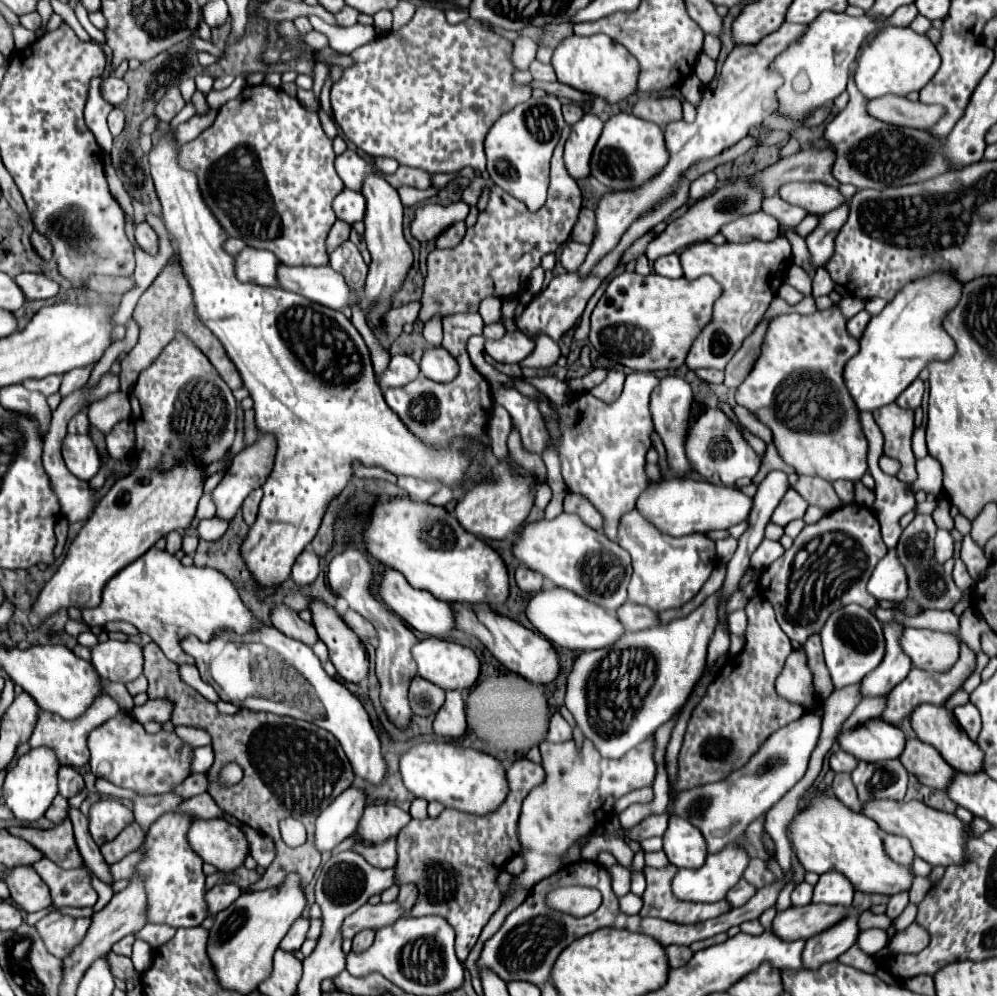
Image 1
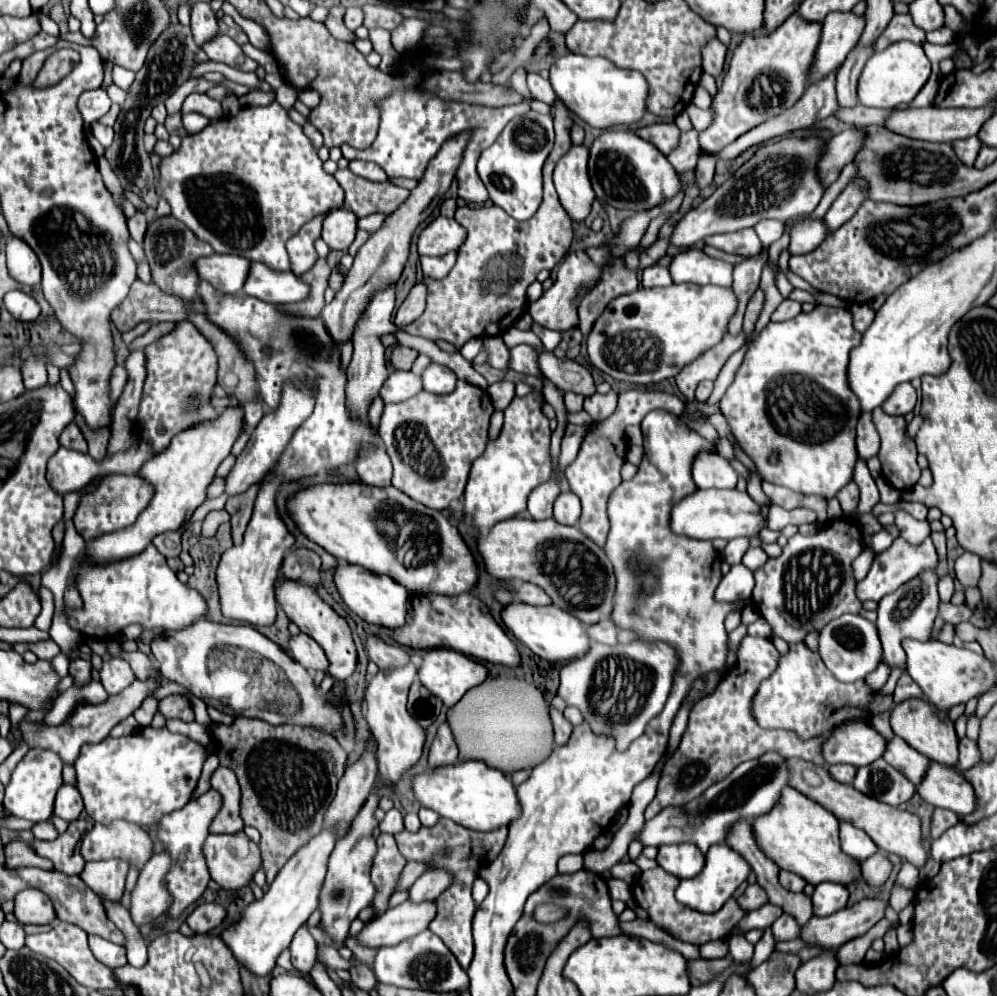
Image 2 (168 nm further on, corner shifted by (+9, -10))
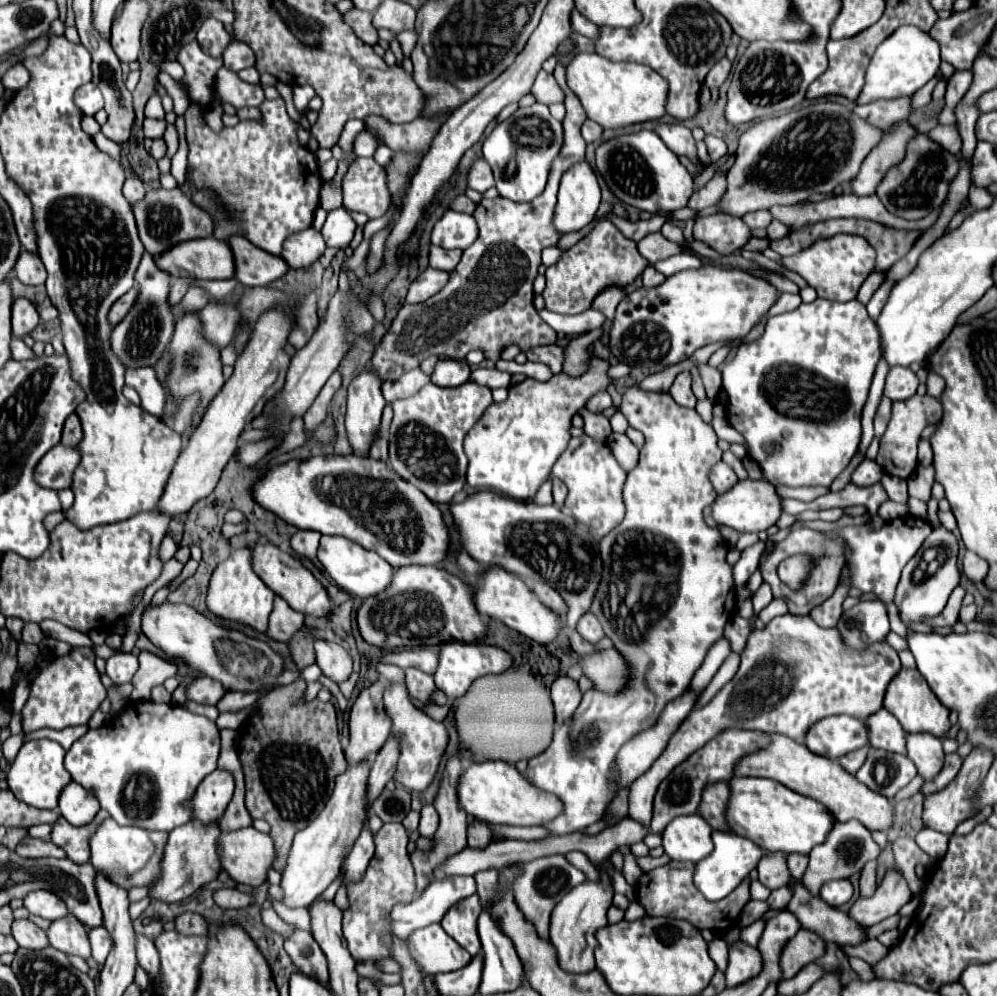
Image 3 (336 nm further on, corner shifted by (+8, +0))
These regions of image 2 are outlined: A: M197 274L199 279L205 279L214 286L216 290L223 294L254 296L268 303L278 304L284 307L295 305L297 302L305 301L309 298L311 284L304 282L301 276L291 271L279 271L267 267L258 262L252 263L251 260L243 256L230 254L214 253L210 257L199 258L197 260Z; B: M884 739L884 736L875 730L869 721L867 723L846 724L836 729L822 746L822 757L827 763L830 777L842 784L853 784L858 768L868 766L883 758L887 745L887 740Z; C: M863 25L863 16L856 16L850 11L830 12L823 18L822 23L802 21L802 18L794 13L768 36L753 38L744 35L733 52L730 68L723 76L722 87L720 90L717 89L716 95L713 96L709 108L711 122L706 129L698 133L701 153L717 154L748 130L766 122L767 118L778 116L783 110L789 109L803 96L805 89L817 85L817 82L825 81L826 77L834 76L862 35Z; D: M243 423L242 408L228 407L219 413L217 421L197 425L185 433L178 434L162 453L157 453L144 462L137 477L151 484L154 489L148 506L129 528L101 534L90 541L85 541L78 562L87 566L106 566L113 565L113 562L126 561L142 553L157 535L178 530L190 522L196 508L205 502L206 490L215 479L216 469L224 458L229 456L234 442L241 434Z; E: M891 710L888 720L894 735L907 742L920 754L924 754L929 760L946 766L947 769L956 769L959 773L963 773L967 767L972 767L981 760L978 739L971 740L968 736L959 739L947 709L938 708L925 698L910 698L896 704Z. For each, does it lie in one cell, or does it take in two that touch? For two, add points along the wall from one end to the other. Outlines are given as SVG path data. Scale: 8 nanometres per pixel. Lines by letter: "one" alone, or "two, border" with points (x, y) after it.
A: two, border (252, 263), (242, 289), (243, 292)
B: two, border (827, 765), (850, 763), (856, 769)
C: two, border (821, 23), (818, 42), (807, 67), (806, 84), (808, 87)
D: one
E: two, border (959, 739), (957, 741), (958, 757), (955, 765), (956, 768)

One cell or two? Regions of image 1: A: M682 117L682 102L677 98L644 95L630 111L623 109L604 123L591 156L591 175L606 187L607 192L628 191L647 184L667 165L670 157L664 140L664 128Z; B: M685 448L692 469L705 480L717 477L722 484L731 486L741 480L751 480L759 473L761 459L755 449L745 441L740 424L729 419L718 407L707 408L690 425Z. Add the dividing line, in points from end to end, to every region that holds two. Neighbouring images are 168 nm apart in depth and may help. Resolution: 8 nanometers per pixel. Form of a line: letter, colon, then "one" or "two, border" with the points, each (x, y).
A: two, border (629, 111), (638, 117), (655, 123), (663, 129)
B: one

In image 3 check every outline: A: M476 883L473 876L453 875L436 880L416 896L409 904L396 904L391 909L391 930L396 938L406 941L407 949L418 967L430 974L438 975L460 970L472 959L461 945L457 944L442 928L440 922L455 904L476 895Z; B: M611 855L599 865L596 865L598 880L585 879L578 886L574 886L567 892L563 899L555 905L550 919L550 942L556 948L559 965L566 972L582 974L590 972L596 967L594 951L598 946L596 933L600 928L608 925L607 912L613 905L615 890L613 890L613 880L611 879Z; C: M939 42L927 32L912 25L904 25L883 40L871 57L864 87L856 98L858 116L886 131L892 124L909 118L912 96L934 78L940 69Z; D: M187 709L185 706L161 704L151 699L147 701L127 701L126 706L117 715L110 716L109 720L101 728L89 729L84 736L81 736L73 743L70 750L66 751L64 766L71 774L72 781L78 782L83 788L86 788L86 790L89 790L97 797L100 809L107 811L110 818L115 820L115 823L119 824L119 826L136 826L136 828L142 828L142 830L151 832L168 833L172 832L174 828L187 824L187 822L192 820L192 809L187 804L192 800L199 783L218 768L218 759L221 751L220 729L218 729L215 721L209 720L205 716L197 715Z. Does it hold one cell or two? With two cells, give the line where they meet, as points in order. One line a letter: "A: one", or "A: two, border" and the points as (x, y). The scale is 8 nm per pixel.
A: two, border (439, 923), (435, 922), (418, 927), (406, 940)
B: one
C: two, border (911, 97), (909, 95), (901, 95), (899, 97), (880, 98), (856, 105)
D: one

